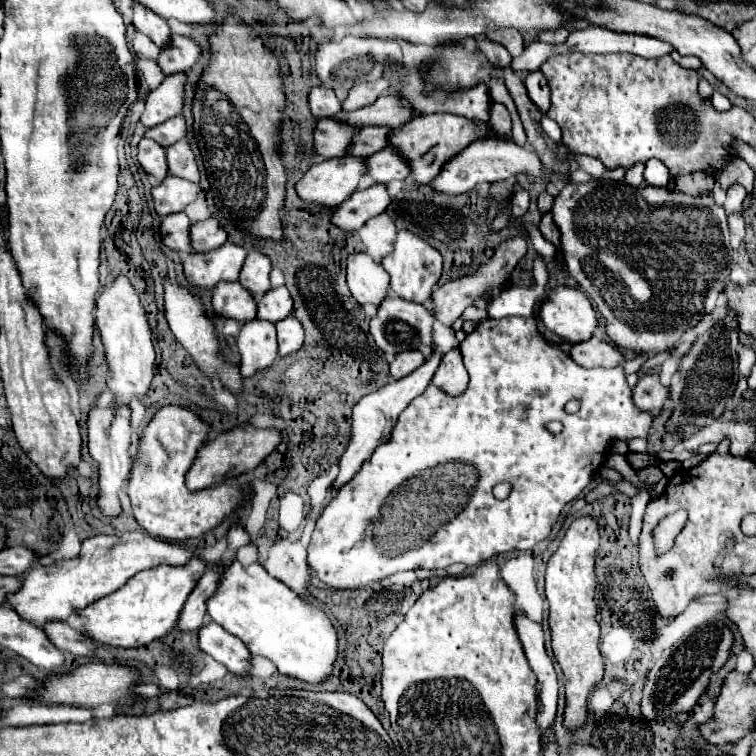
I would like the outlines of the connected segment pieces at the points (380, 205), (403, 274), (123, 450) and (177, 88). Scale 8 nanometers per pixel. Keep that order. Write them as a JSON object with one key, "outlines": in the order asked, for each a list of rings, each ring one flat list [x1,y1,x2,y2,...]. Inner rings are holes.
{"outlines":[[[374,184,366,190,354,192,348,200,344,200,340,206,336,206,330,222,336,228,354,232,354,230,360,230,366,224,366,220,382,214,388,204,390,204,390,196,388,196,384,184]],[[402,230,398,232,394,252,382,260,382,266,390,274,390,288,396,296,422,304,432,296,432,290,442,274,442,256,436,248,432,248,422,238,410,234,408,230]],[[112,402,106,408,94,406,88,418,88,448,92,460,98,464,98,496,96,506,98,510,108,516,116,518,122,514,120,508,120,492,124,490,130,468,132,468,132,452,130,452,130,412,122,406,116,408]],[[172,74,166,76,164,82,150,92,146,100,146,110,140,118,140,122,146,128,154,128,168,118,174,118,182,114,184,108,184,84,186,84,186,74]]]}

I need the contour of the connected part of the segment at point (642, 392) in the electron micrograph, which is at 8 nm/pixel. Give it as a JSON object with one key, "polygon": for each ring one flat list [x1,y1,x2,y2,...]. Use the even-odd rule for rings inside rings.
{"polygon":[[646,374,634,388,634,402,638,408,648,412,660,412,664,400,670,396,668,388,662,386,658,374]]}

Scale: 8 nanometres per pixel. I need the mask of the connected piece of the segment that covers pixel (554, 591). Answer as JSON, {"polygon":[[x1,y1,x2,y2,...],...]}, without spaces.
{"polygon":[[592,516,576,518,566,530,558,550,548,560,546,568,546,598,550,604,550,628,552,628,552,650,566,676,566,710,564,724,570,730,580,728,586,722,586,700,596,682,604,676,604,658,598,650,600,626,596,622,596,574,594,560,598,556,598,526]]}

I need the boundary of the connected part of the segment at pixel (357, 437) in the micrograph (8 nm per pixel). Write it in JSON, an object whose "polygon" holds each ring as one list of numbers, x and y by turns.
{"polygon":[[434,346,434,350,430,352,430,356,424,360,424,364,422,364,420,368,416,368,414,372,410,372,410,376,406,376,406,378,402,378,402,380,392,380,390,384,386,384,386,386,380,388,378,392,372,392,372,394,364,396,364,398,354,406,354,412,352,412,352,428,350,428,350,442,348,442,346,452,344,452,342,458,340,458,340,474,338,474,336,482,334,482,334,488,344,486,344,484,360,470,362,462,368,460,368,456,372,456,372,452,374,452,380,444,384,444,384,442,390,438,390,434,392,434,392,430,394,430,394,424,396,424,398,416,402,414,402,410,404,410,416,396,420,396,420,394,426,390,426,386,430,384,434,372,438,370,440,356,442,356,440,348]]}

